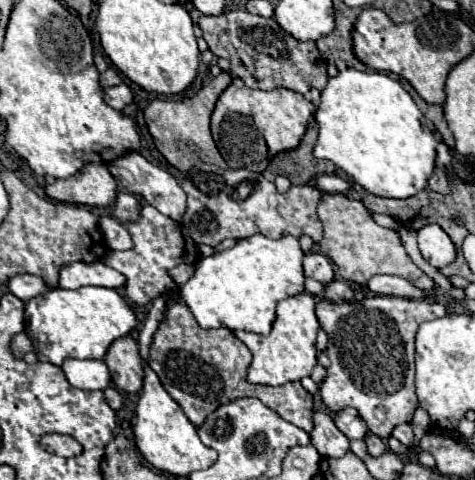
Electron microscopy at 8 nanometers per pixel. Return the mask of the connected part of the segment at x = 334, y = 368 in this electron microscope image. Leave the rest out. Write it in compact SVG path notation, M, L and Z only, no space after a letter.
M372 296L360 304L334 304L324 300L318 304L316 314L330 338L328 376L320 384L324 404L332 412L356 408L370 432L388 438L394 426L412 420L418 404L414 386L414 334L420 322L446 316L446 306L426 298L408 300L398 296Z

